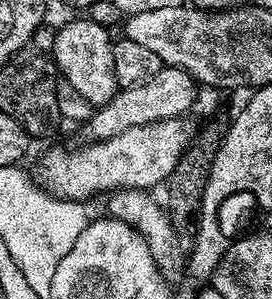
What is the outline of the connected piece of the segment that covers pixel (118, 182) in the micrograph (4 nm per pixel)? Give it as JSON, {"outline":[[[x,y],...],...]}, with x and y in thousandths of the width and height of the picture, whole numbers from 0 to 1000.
{"outline":[[[596,401],[592,408],[548,408],[533,421],[489,421],[474,435],[445,435],[445,448],[415,448],[382,468],[338,468],[305,475],[294,495],[188,495],[143,535],[143,625],[173,642],[191,642],[210,662],[283,669],[294,676],[331,672],[331,656],[360,642],[412,645],[426,632],[529,632],[566,635],[585,615],[596,619],[636,582],[665,515],[702,478],[706,445],[673,431],[676,405]]]}

